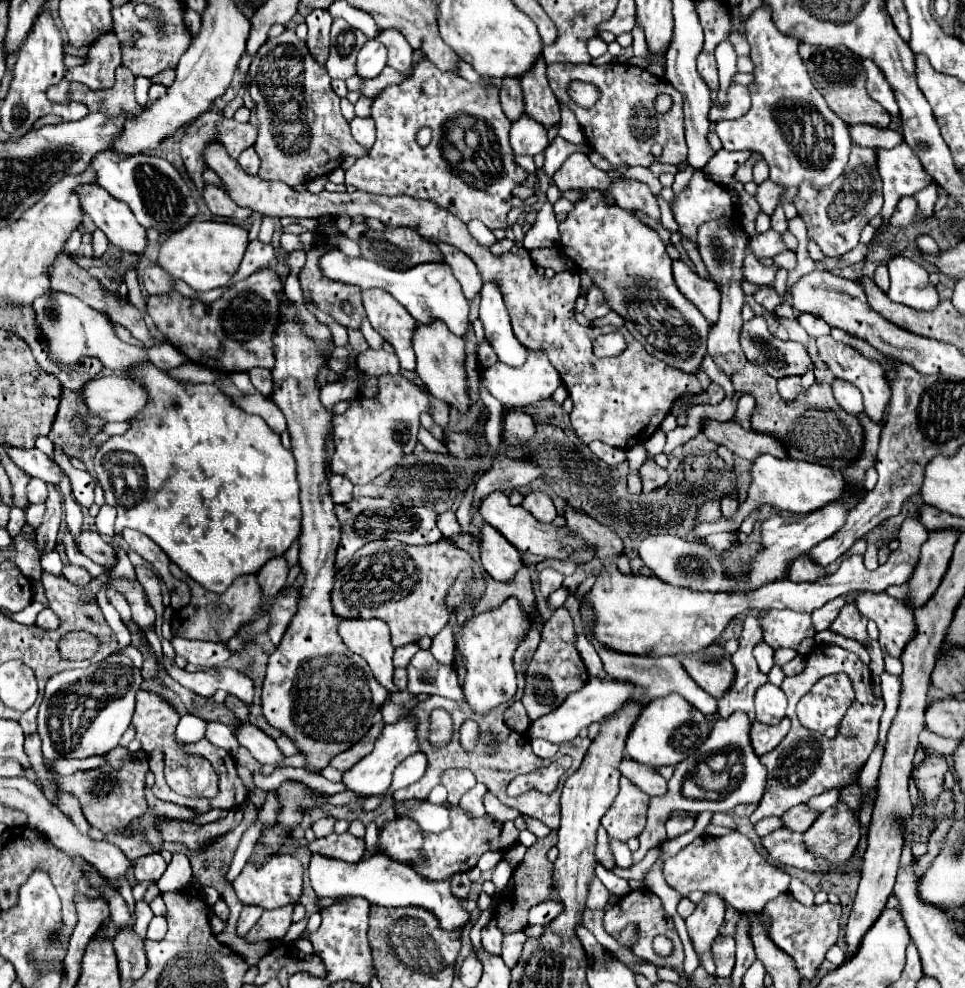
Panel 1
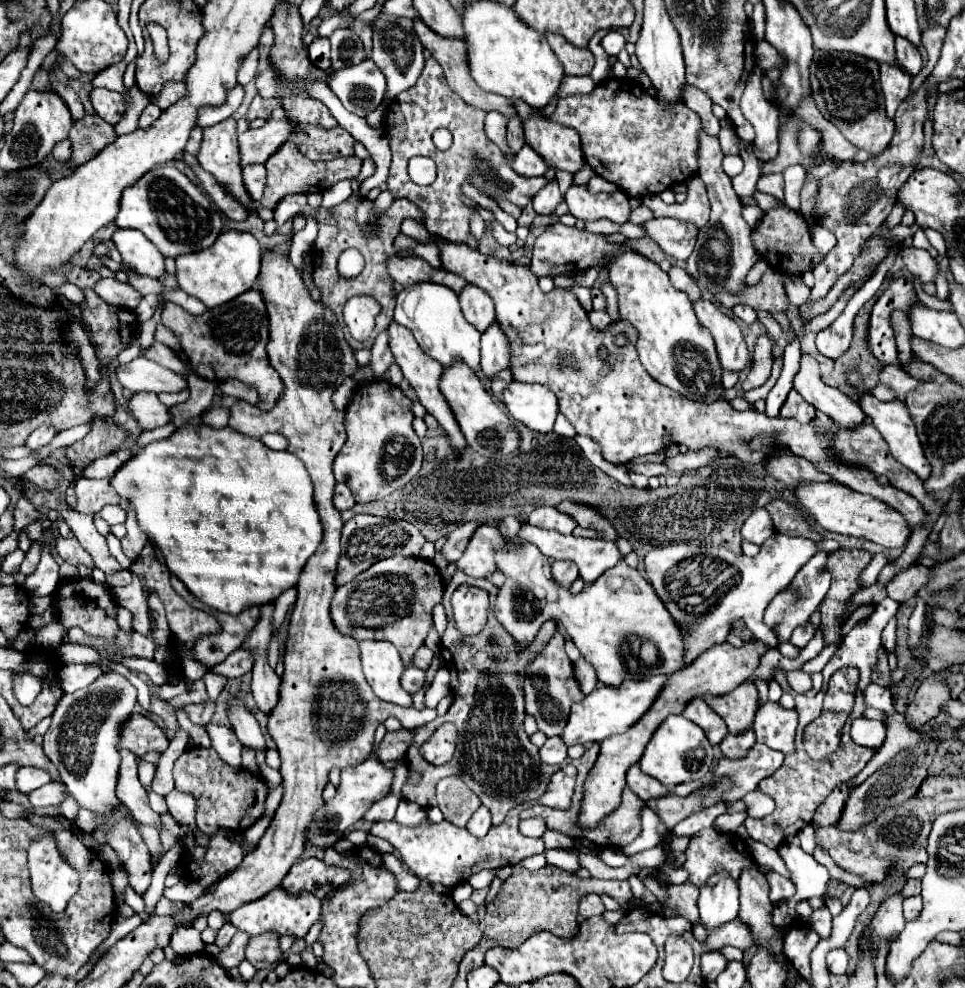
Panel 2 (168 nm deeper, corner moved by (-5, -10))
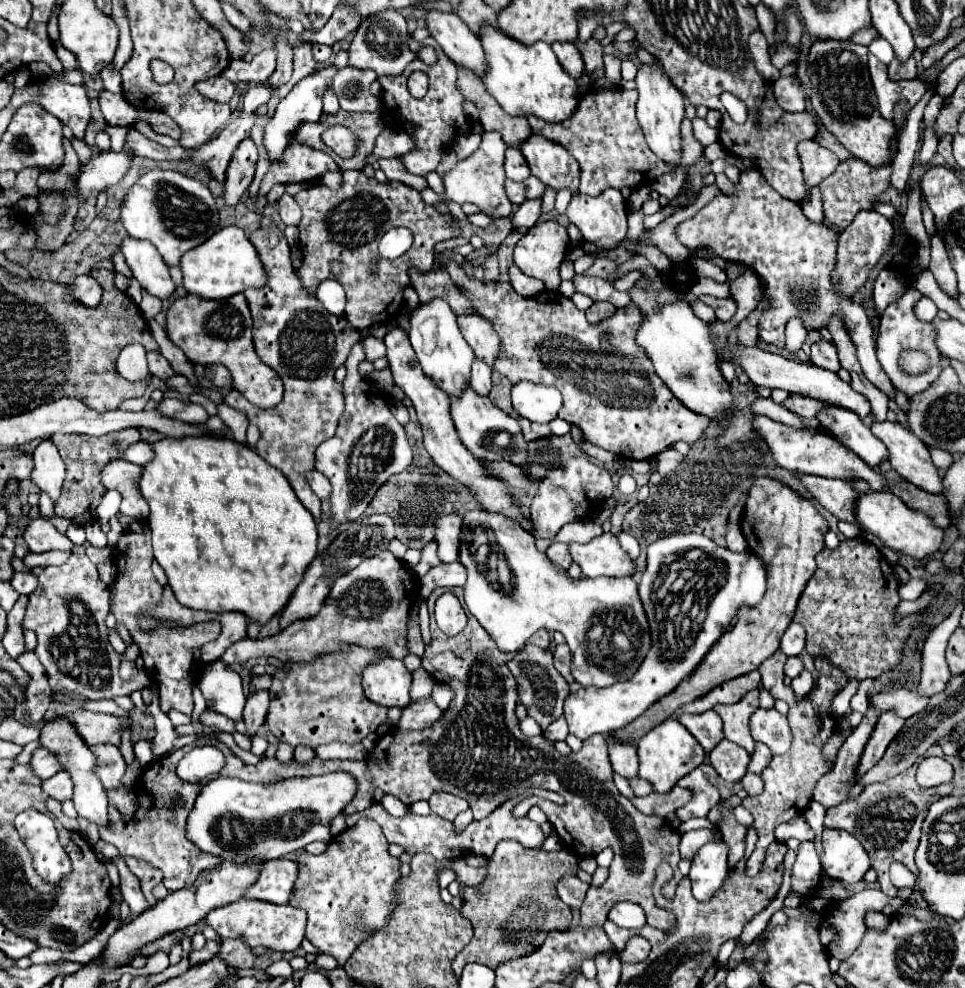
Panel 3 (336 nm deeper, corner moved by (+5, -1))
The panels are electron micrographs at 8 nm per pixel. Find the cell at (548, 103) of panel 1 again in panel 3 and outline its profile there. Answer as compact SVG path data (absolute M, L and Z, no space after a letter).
M531 134L519 144L519 150L527 158L531 174L541 178L543 184L555 190L571 188L573 194L579 188L579 164L577 160L559 144L545 136Z

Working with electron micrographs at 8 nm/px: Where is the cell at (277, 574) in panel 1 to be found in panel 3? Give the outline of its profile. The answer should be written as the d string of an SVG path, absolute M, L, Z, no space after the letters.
M257 690L257 692L249 694L247 704L245 704L245 712L243 712L243 722L245 722L247 732L251 736L263 724L267 708L269 708L269 690Z

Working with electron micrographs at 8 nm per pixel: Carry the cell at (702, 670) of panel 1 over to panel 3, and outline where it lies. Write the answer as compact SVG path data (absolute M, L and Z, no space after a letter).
M753 688L739 702L721 704L721 706L713 708L723 720L725 738L739 744L739 746L743 746L749 754L755 748L755 740L749 734L749 716L753 714L753 710L757 706L759 706L759 690Z

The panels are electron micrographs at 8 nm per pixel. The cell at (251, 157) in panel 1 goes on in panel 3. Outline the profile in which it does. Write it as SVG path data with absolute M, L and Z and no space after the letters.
M245 138L241 146L237 146L229 162L227 180L225 180L225 202L227 204L233 206L243 198L249 184L253 182L255 166L257 166L257 148L251 138Z

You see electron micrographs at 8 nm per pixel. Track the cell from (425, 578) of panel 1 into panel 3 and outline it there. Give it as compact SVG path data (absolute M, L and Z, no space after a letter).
M389 550L379 552L373 558L365 558L357 568L335 580L321 610L299 622L289 624L269 638L243 638L229 646L221 656L227 666L245 664L251 658L275 656L281 662L309 662L321 654L333 652L341 642L359 644L363 648L385 648L394 658L403 660L407 647L407 618L419 594L419 580L415 574Z

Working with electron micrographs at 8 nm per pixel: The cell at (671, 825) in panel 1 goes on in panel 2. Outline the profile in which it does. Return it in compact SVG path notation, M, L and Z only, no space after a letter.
M723 805L723 811L719 811L719 807L709 807L709 809L703 809L699 813L693 813L689 815L687 819L683 819L679 825L673 827L673 835L695 835L697 831L705 829L705 827L711 827L713 821L717 819L717 815L725 813L727 807Z

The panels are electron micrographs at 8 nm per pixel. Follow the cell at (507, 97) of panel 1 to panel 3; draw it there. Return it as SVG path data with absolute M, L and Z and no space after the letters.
M483 132L481 136L481 146L463 162L459 162L451 172L445 174L443 184L449 200L457 204L477 204L483 214L489 214L493 218L499 216L511 216L513 214L513 204L509 202L503 182L505 182L505 170L503 170L503 158L505 158L507 144L503 142L501 134L497 132Z

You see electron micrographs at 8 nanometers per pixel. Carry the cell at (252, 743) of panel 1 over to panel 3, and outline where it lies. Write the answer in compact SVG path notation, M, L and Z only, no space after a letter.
M213 662L199 678L201 692L207 700L207 708L231 718L233 722L243 720L245 694L241 688L241 676L223 662Z

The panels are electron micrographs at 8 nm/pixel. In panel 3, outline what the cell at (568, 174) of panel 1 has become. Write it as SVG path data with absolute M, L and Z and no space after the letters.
M605 190L599 196L575 194L567 206L567 218L573 222L587 242L593 242L599 250L615 248L627 236L627 202L619 190Z

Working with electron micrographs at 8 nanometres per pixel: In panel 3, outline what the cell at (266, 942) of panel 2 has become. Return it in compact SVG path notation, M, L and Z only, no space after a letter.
M243 938L223 940L219 956L225 962L229 962L229 966L233 966L233 968L253 968L253 964L257 960L257 954Z

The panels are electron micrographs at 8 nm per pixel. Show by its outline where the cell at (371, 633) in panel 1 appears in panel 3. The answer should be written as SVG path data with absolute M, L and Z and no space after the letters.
M379 648L379 658L365 666L363 670L363 690L369 700L381 704L381 706L401 706L405 708L411 702L409 696L409 686L411 686L411 674L405 670L403 660L395 660L385 648Z

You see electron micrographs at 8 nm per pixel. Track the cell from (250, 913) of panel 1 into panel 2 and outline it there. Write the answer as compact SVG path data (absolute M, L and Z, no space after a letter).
M237 931L235 937L231 939L229 947L221 949L221 953L215 957L215 959L219 959L219 965L225 971L237 967L245 959L245 945L247 945L247 941L249 941L249 935L245 935L243 931Z

